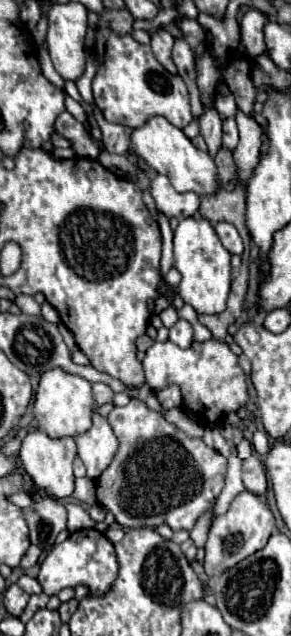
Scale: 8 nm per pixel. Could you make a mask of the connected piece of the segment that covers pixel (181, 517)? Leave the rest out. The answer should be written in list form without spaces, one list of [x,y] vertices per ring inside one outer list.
[[[130,399],[130,403],[124,407],[114,407],[108,415],[108,423],[120,445],[112,463],[96,481],[98,503],[116,517],[120,527],[158,527],[164,523],[174,531],[192,529],[196,519],[218,499],[224,487],[226,459],[202,439],[188,437],[182,429],[168,423],[160,413],[148,409],[140,399]]]

